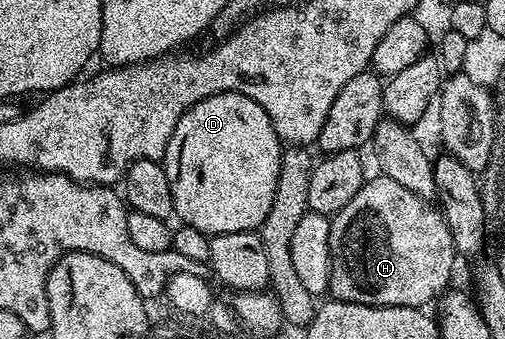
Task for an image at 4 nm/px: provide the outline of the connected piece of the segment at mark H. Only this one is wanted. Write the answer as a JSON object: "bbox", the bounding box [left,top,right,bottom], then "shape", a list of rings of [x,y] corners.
{"bbox":[328,174,458,308],"shape":[[[383,174],[369,179],[342,206],[342,210],[331,217],[330,226],[330,282],[328,292],[331,299],[342,302],[358,302],[366,306],[406,306],[424,308],[442,296],[452,280],[458,253],[452,241],[452,232],[444,221],[443,211],[432,209],[429,201],[418,194],[398,186],[394,178]]]}

